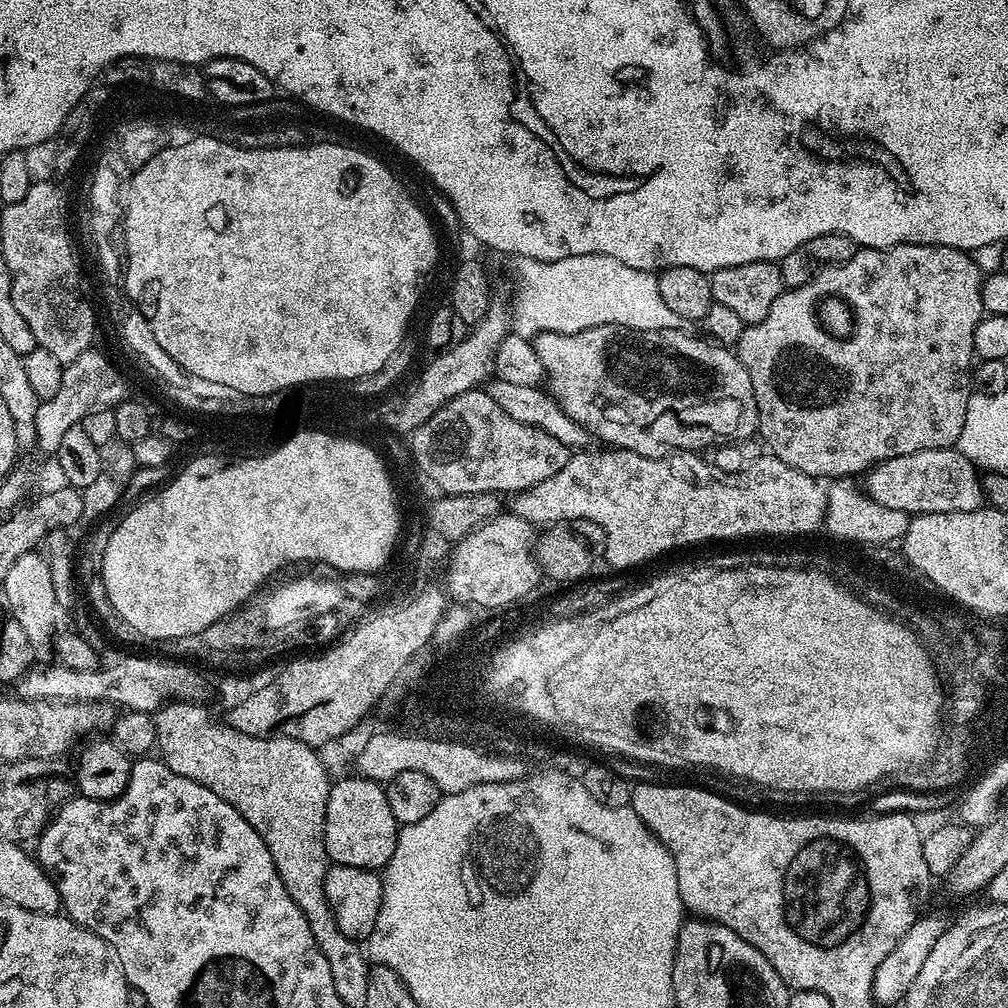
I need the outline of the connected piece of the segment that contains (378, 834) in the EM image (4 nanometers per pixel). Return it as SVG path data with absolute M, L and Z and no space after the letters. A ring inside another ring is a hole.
M352 774L349 780L340 780L328 789L324 818L324 845L332 864L345 864L359 868L383 869L394 854L398 825L386 802L383 787L375 780L365 780Z

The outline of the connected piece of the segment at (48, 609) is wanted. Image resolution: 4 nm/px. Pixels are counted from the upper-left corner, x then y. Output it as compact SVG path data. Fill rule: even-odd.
M36 550L23 554L14 562L14 566L10 567L10 572L2 585L2 591L4 591L4 600L12 611L9 612L11 619L16 620L18 626L22 626L24 633L30 637L33 657L40 662L51 661L58 631L58 625L56 625L58 605L47 559Z

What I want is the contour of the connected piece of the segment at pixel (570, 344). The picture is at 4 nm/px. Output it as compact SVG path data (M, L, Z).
M603 324L574 334L542 332L534 343L546 373L547 391L574 422L604 443L601 445L658 458L692 446L700 428L712 436L720 436L716 438L755 437L760 415L746 366L742 366L735 351L688 335L687 331L636 332L619 324Z

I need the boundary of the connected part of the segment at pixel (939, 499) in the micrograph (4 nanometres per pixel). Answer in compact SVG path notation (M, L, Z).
M955 446L939 448L938 450L918 450L918 454L906 454L902 458L890 458L883 464L878 464L871 469L867 473L866 479L868 479L867 491L886 507L899 512L913 514L921 512L929 512L930 514L972 512L985 503L981 473L976 465L970 462L970 458L962 455L960 449Z

